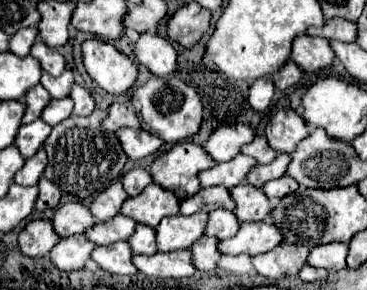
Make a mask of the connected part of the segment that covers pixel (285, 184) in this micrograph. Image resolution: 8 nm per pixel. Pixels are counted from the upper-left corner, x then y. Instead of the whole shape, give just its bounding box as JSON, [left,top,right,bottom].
[262,176,300,200]

